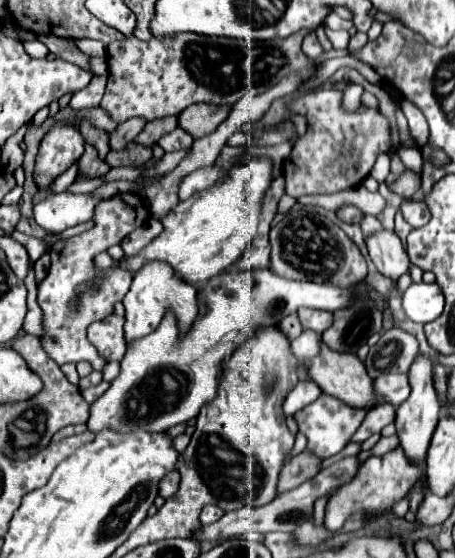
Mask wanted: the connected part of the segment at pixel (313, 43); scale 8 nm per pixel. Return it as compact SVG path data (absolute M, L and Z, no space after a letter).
M311 31L311 33L305 37L303 49L305 49L305 55L307 55L307 57L319 57L319 55L323 53L323 49L321 49L321 45L319 45L319 39L317 39L315 31Z

